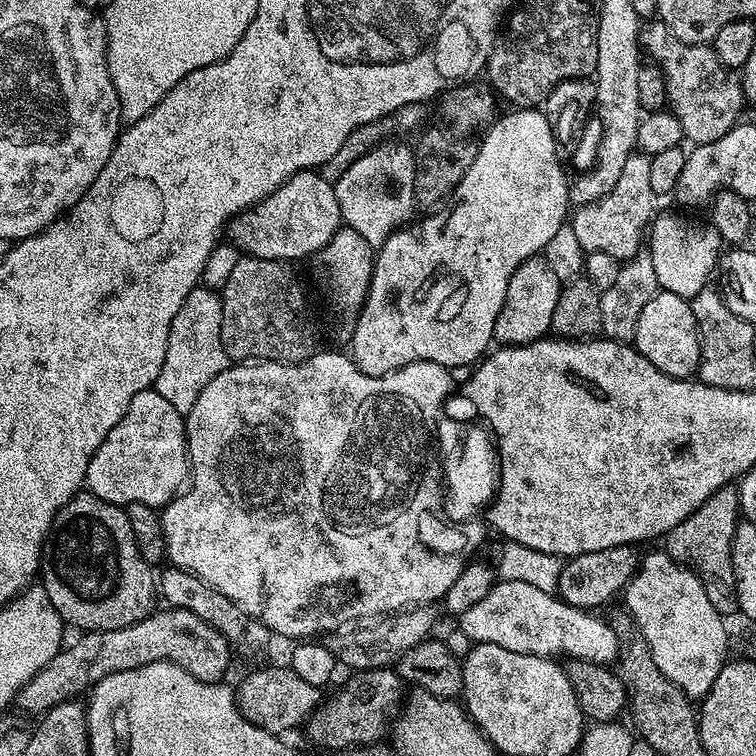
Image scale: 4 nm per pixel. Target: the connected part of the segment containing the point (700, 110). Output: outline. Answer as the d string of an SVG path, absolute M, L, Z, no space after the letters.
M652 18L640 29L640 46L647 55L648 52L652 55L649 57L662 70L666 78L670 108L682 126L685 141L692 140L693 145L718 142L718 138L722 138L722 134L729 132L741 119L740 111L743 110L744 104L746 105L741 77L733 69L727 68L716 56L716 51L708 44L682 42L659 18Z

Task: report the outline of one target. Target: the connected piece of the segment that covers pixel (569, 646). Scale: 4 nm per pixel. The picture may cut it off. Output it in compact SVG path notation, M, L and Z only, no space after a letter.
M500 580L493 583L490 594L482 598L482 602L470 606L458 617L458 627L472 639L473 644L493 644L502 646L502 650L514 650L518 654L531 656L547 656L561 658L569 656L569 661L583 661L586 664L608 666L621 655L622 640L616 637L616 632L604 620L599 620L591 611L570 606L560 599L559 595L538 590L527 582L506 582Z

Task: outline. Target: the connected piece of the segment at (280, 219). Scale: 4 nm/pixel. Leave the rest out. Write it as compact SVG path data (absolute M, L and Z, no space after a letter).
M309 170L294 174L282 186L278 186L274 194L235 217L230 224L230 240L241 253L249 256L297 262L303 256L315 256L322 246L330 242L330 238L334 238L341 226L333 184L326 182L319 171Z

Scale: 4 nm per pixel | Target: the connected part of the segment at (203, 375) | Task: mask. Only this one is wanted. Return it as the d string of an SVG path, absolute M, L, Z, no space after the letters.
M198 286L187 295L182 309L171 323L166 358L154 388L180 413L193 408L199 394L222 370L230 366L221 338L222 306L220 295L211 288Z

